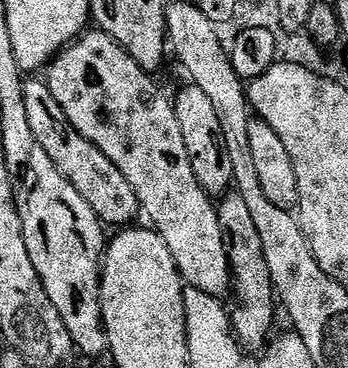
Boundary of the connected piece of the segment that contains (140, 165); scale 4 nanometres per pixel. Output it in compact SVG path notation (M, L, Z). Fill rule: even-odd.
M87 30L83 32L78 39L66 45L66 47L50 61L44 72L44 81L45 84L51 88L53 97L59 102L64 110L66 119L70 121L72 127L84 138L88 138L96 145L97 148L102 151L120 171L122 171L124 178L128 178L128 182L136 190L136 194L138 195L141 211L143 213L147 212L147 214L150 215L151 221L149 220L149 223L153 225L155 229L158 229L168 242L174 254L174 260L178 263L179 271L185 283L191 288L199 288L200 291L211 293L213 296L219 298L225 297L225 292L227 295L232 288L232 271L230 269L230 249L228 247L228 241L225 232L222 230L222 223L218 217L215 201L204 191L198 179L194 177L192 162L190 161L190 155L186 149L186 143L184 142L184 134L180 130L180 122L178 121L176 110L174 109L174 100L171 99L171 97L166 97L165 94L158 89L159 81L155 79L154 76L149 80L122 80L122 71L124 71L127 66L128 57L126 51L121 48L109 34L101 30Z

